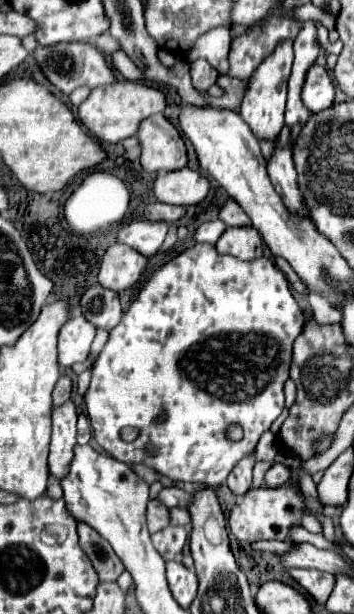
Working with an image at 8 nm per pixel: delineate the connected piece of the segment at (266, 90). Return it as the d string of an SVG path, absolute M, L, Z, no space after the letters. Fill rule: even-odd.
M285 41L281 47L277 47L251 75L249 91L245 93L245 99L241 103L241 117L251 127L253 135L259 141L275 141L279 131L283 129L283 113L285 113L285 101L287 101L287 79L293 65L293 43Z

